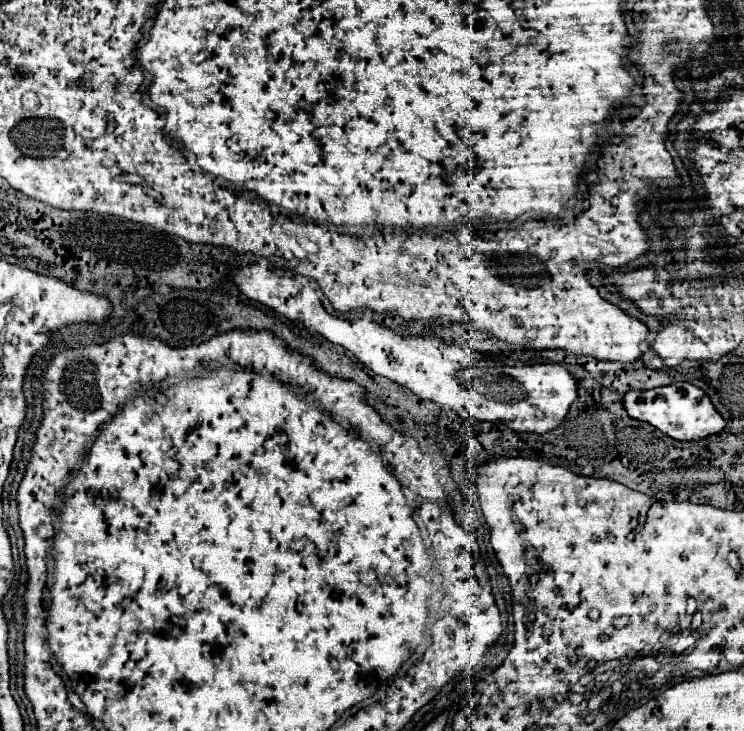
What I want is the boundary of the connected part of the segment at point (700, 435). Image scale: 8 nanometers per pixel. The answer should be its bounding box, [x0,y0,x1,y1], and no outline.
[623,381,725,441]

